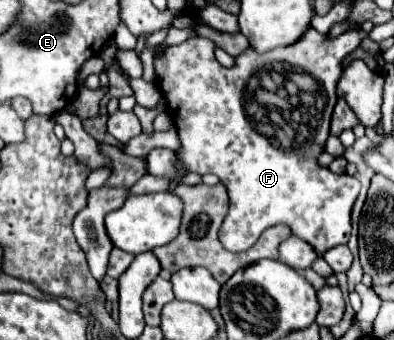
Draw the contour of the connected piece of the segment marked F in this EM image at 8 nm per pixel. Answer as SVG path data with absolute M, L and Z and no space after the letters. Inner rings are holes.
M310 26L308 34L304 34L304 38L296 42L296 46L282 46L268 54L256 54L252 48L248 48L236 58L236 64L232 68L224 68L214 58L214 42L210 38L194 34L182 44L166 46L164 54L160 54L160 58L154 58L156 80L166 98L166 110L172 116L182 142L182 150L178 152L178 156L190 172L212 172L228 188L230 212L220 228L220 242L226 250L248 250L258 240L258 236L274 224L292 228L292 234L308 242L318 254L324 254L338 244L348 244L352 230L352 206L360 194L360 182L354 176L334 174L328 168L320 168L316 164L316 158L324 150L324 142L330 132L330 116L338 100L336 86L342 74L340 60L356 50L362 38L364 36L350 36L350 32L330 38ZM246 110L314 110L308 140L298 148L284 150L282 146L260 134L250 116L246 120Z

